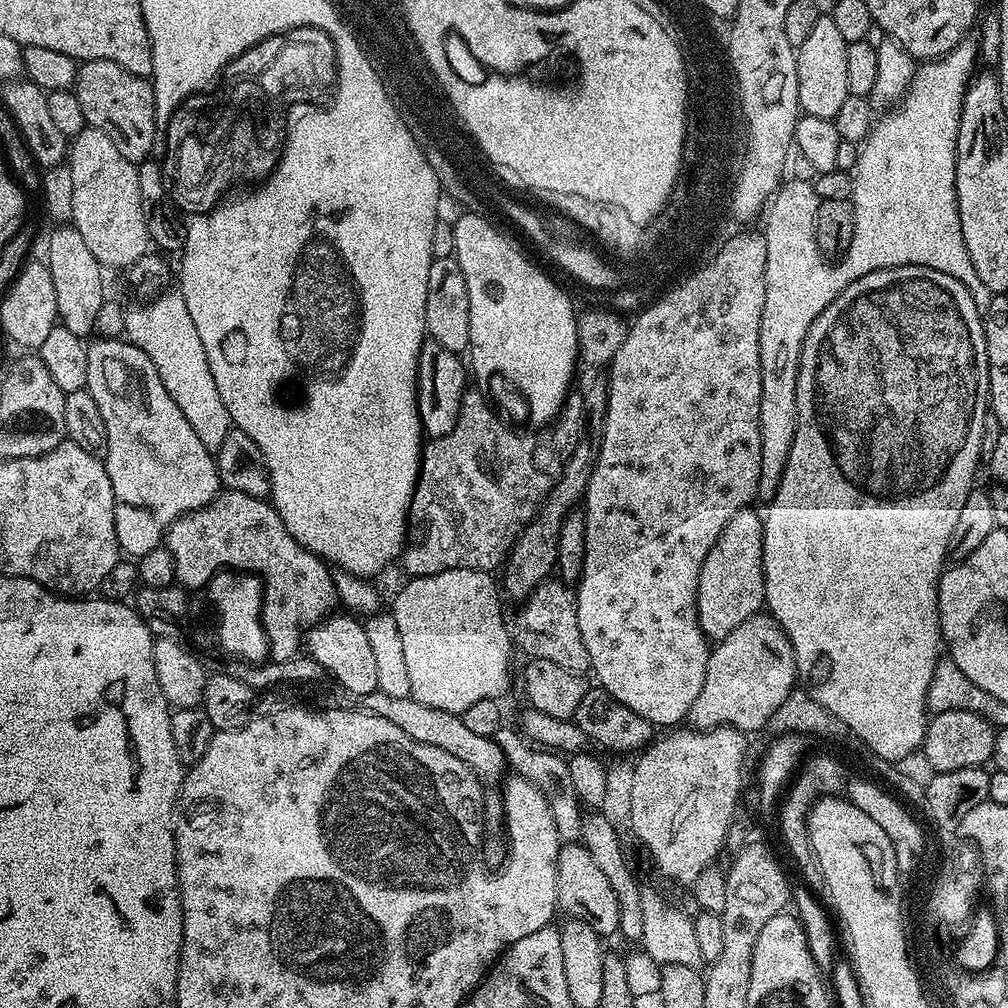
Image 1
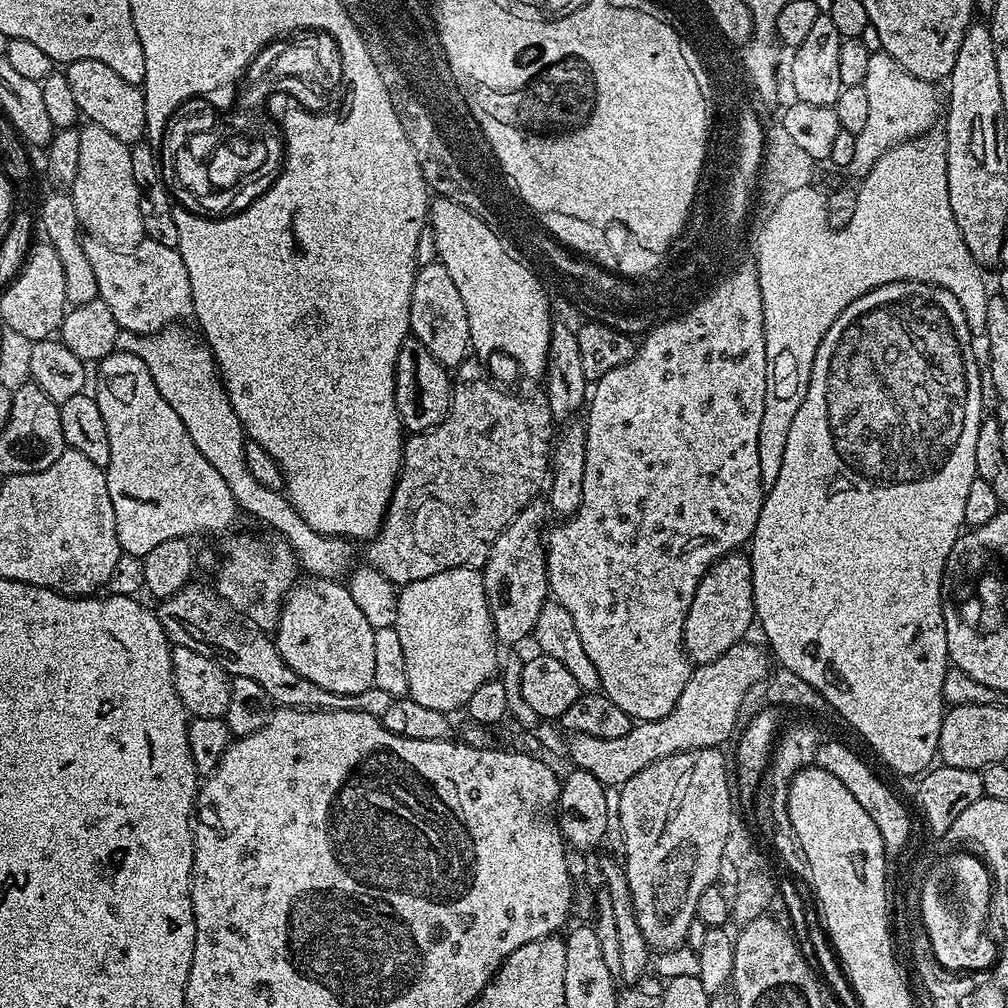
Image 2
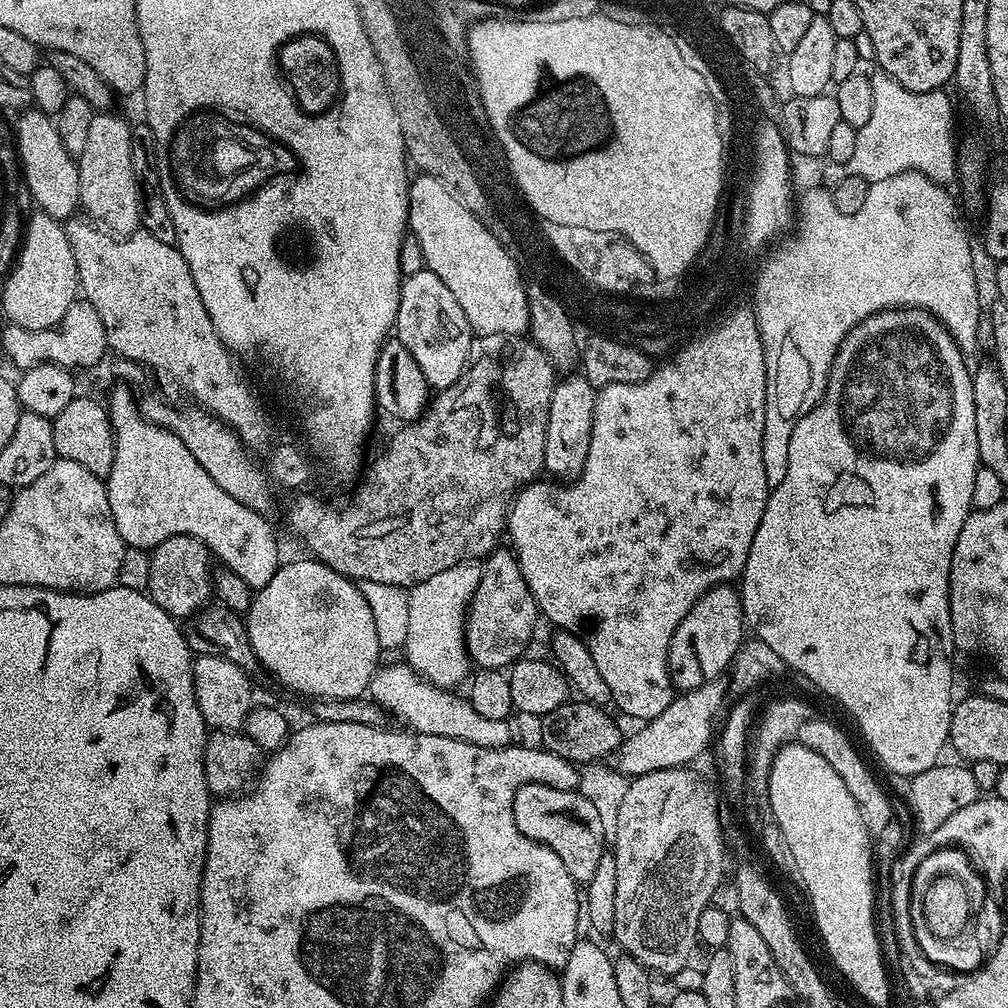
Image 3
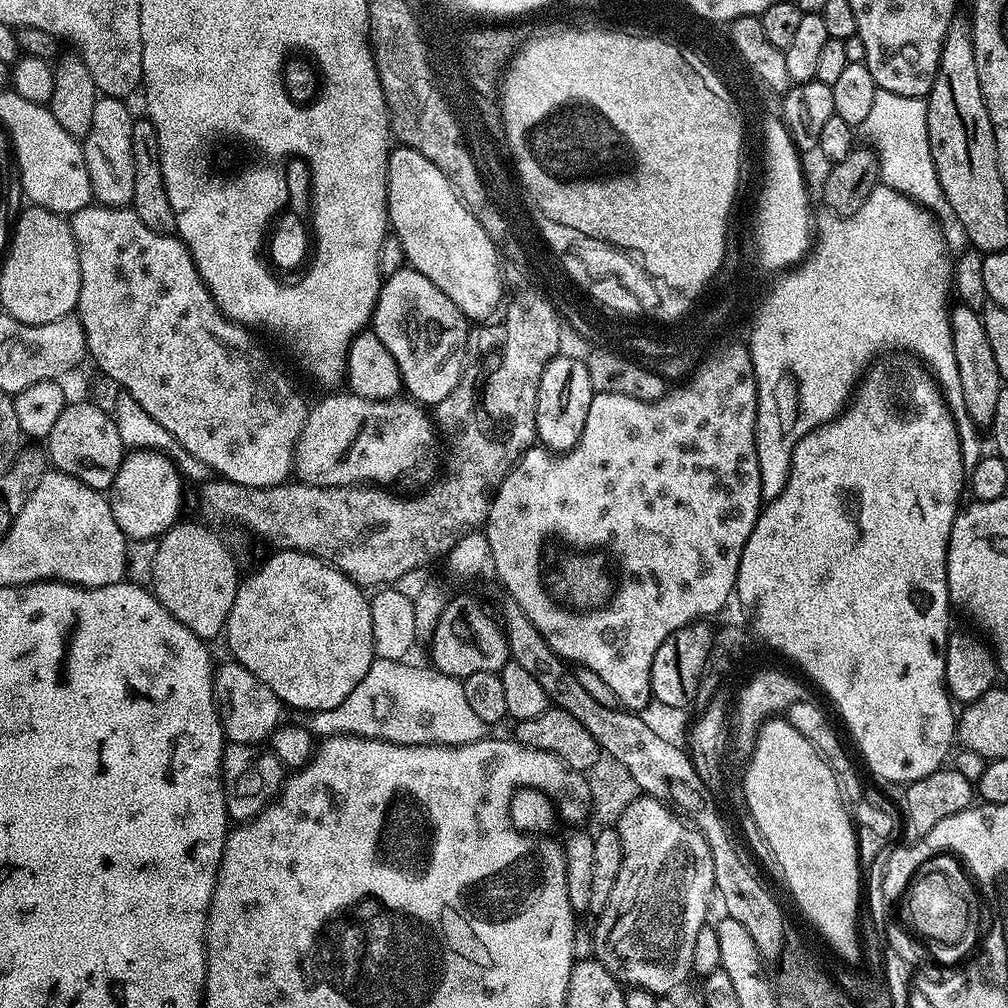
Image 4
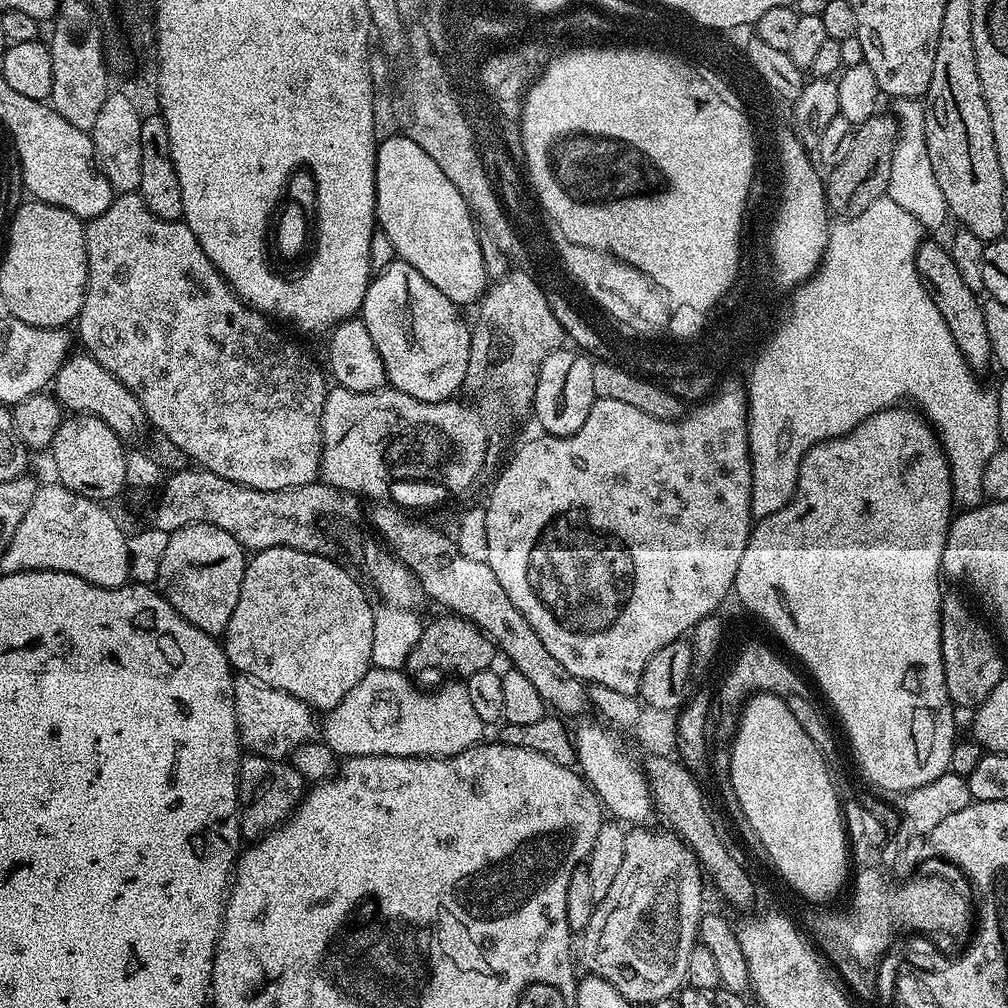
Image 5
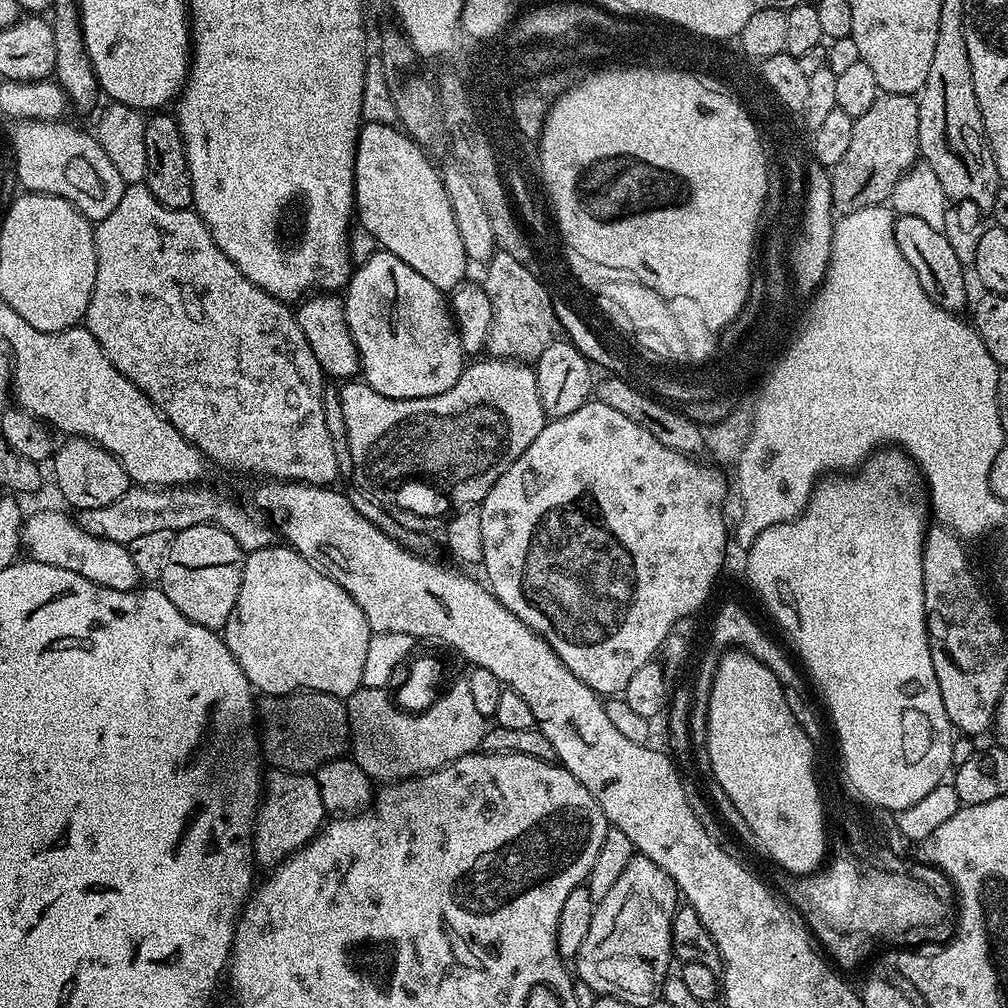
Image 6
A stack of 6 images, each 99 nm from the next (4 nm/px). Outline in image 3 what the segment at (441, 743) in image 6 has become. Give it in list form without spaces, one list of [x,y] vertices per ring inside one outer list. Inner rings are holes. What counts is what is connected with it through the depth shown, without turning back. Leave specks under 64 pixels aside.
[[[407,663],[383,665],[377,669],[369,684],[369,697],[392,713],[415,732],[436,737],[452,737],[468,741],[484,749],[507,748],[512,743],[512,728],[508,720],[485,718],[470,706],[467,697],[455,691],[435,687],[418,675]]]

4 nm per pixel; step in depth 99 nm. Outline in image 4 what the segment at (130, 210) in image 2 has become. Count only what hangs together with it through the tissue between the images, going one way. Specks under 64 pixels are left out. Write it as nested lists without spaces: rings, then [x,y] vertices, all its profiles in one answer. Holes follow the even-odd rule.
[[[101,95],[94,106],[94,122],[82,137],[86,170],[90,174],[93,197],[103,207],[123,208],[131,205],[134,194],[134,154],[132,153],[132,125],[134,116],[128,113],[123,99]]]

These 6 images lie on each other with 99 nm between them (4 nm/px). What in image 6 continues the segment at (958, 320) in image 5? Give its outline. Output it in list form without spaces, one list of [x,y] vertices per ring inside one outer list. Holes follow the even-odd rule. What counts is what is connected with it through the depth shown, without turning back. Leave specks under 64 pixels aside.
[[[897,215],[895,222],[894,238],[898,242],[898,250],[902,258],[910,262],[926,298],[930,298],[930,302],[934,302],[942,310],[963,313],[963,308],[968,304],[968,280],[964,277],[966,267],[954,254],[944,233],[934,230],[921,218]]]

